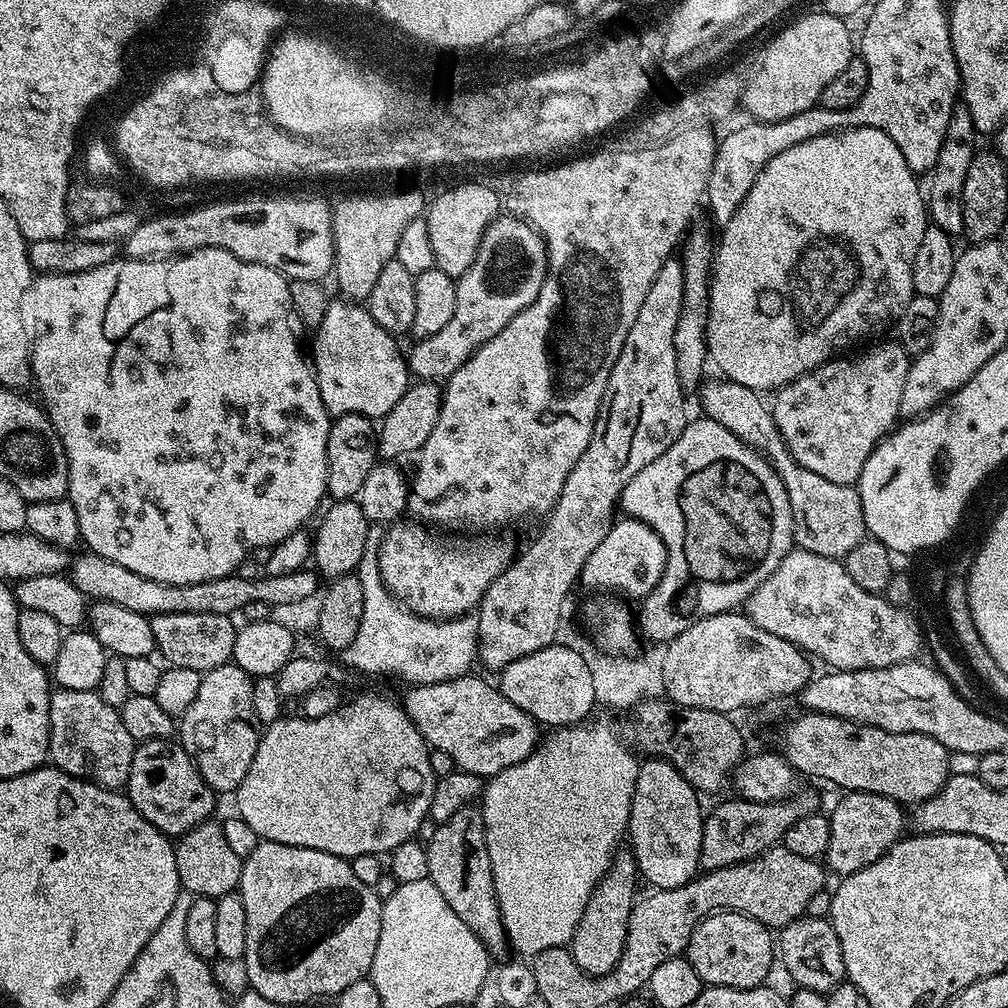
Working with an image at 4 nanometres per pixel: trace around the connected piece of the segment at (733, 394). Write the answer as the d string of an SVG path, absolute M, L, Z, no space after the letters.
M708 378L700 385L698 400L700 400L701 406L704 407L703 415L707 419L726 426L726 430L733 432L743 444L749 444L751 448L756 449L776 469L776 473L780 475L780 480L784 484L784 489L790 502L793 541L799 547L810 550L814 554L822 554L833 558L847 556L848 552L854 550L854 546L858 546L866 536L859 491L851 484L830 482L830 478L822 478L822 474L814 474L802 467L790 454L790 450L774 422L771 407L766 403L766 400L764 404L763 398L760 397L763 395L755 388L747 388L727 378L719 379L710 380Z

